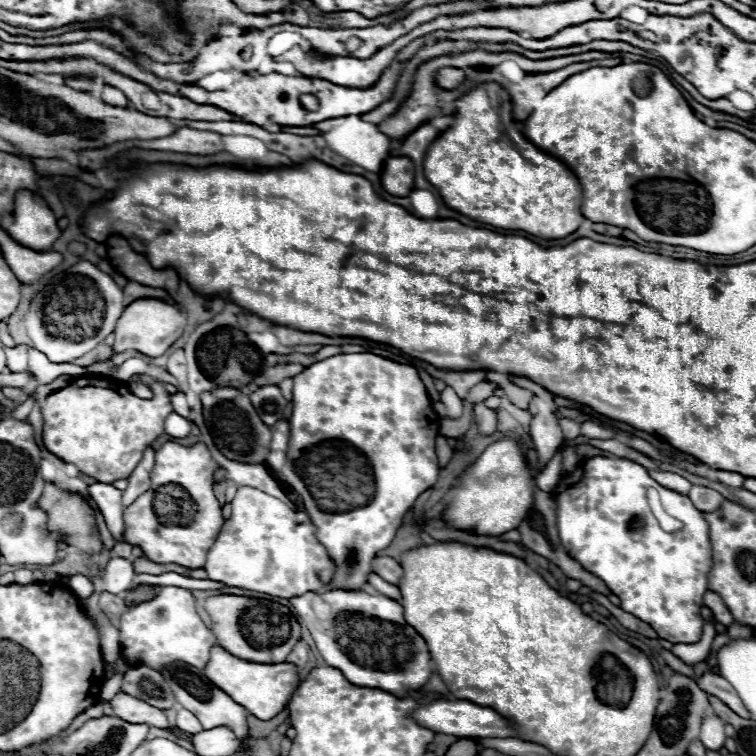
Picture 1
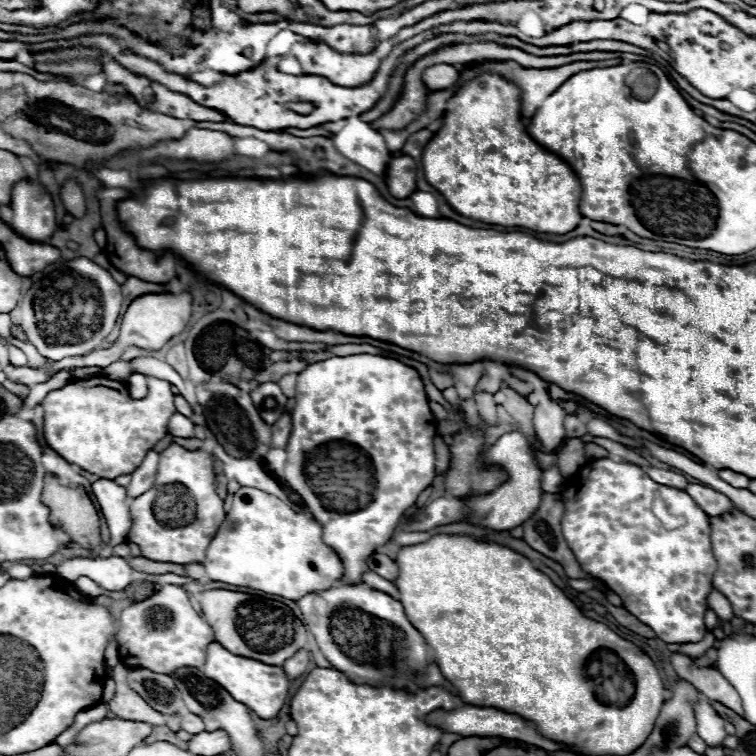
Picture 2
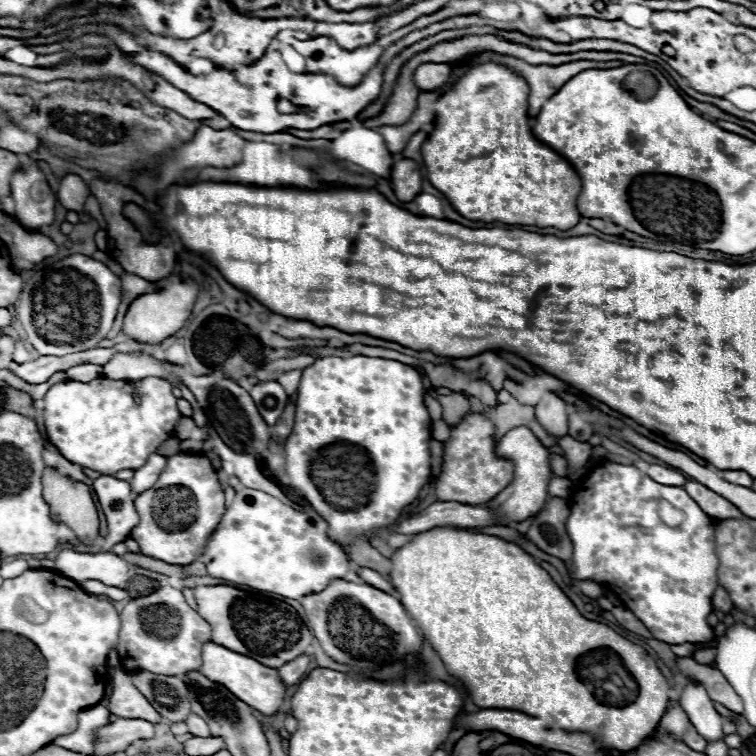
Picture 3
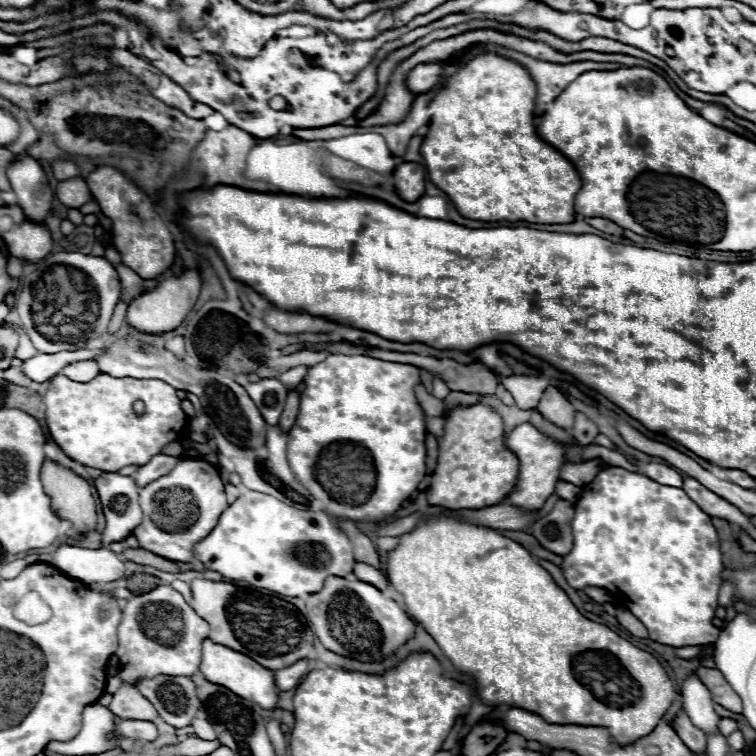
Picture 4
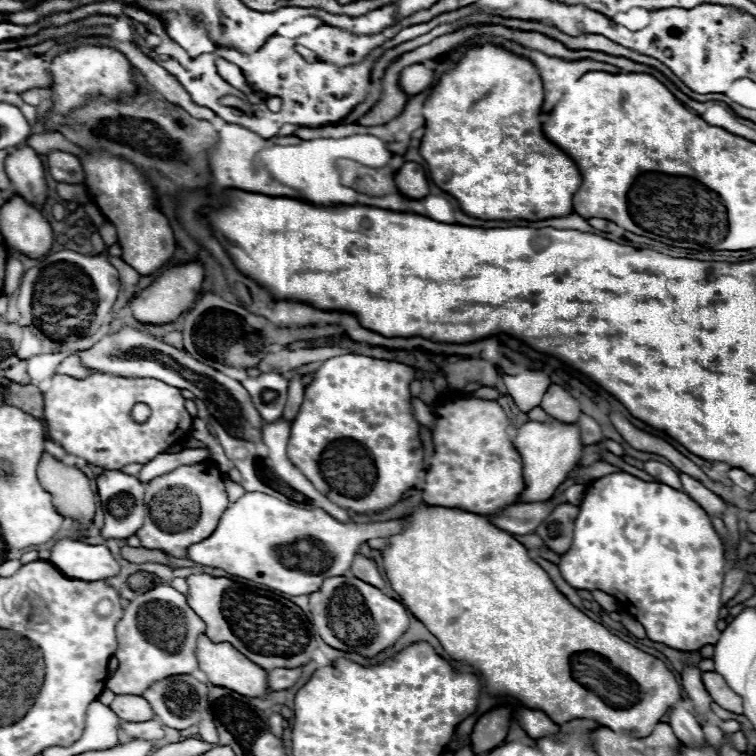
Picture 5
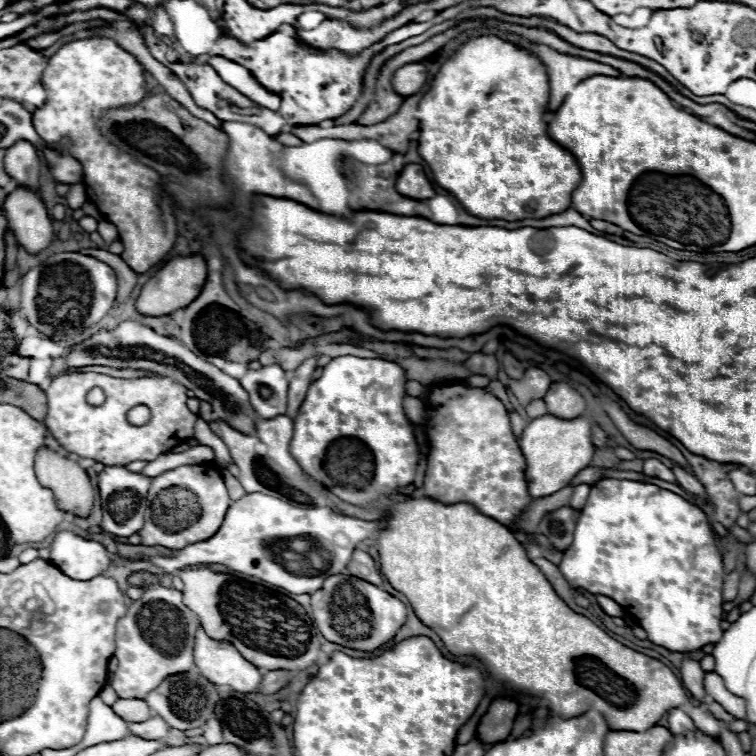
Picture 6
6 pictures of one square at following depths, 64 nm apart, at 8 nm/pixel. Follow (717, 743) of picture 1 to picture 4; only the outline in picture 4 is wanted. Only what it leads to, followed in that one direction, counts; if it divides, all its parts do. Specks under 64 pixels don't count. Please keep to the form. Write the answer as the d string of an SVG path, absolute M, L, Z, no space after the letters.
M688 676L682 686L682 710L688 714L694 726L704 734L716 734L720 716L714 712L714 702L708 694L708 688L696 678Z

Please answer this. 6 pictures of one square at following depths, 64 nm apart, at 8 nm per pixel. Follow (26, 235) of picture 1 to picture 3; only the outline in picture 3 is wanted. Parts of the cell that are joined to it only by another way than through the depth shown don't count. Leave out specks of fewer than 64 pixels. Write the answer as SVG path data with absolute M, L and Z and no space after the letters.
M38 166L18 170L12 180L12 198L16 202L14 218L32 232L44 232L54 222L56 196L44 180Z

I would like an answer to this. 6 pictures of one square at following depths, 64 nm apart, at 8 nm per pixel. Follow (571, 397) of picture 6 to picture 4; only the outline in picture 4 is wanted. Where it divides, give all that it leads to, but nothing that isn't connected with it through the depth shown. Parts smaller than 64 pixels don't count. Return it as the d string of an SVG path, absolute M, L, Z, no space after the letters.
M548 388L542 394L540 404L536 406L536 410L554 426L562 428L562 430L570 430L574 424L574 408L572 404L558 392L558 388Z

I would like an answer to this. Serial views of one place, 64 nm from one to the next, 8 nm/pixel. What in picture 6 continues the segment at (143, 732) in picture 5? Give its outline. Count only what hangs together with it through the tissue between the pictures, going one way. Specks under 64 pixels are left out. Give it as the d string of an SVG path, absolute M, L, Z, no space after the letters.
M154 716L146 722L130 722L128 730L140 734L140 738L164 738L168 734L168 724L160 716Z

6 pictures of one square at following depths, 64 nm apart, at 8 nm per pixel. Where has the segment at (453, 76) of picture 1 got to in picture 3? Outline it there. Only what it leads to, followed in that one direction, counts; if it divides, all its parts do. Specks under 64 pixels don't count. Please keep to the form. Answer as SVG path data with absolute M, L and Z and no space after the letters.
M422 64L414 74L414 82L424 92L442 88L444 84L450 82L450 76L452 76L450 64Z

